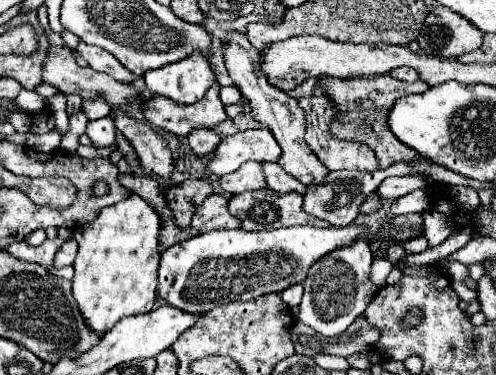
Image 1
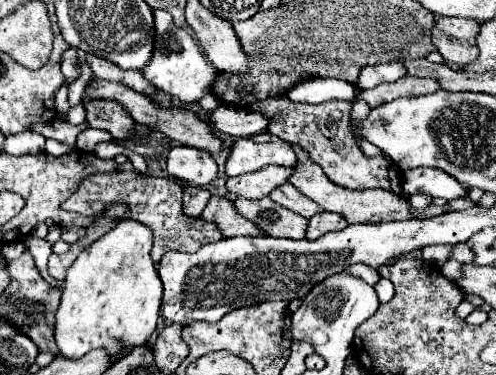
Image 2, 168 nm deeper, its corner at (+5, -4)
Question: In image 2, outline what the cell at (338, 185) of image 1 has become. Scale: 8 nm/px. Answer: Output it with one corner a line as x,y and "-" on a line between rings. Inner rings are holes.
321,211
317,215
313,215
309,219
309,229
307,229
307,239
317,239
329,231
339,231
339,229
345,229
347,223
345,223
345,217
337,215
337,213
327,213
327,211

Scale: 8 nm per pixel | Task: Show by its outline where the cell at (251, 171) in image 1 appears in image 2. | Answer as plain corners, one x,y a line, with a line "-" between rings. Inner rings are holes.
267,165
255,173
245,173
237,177
229,177
225,187
229,193
245,199
263,199
269,195
277,185
287,183
291,175
291,169
287,167
277,167
277,165

